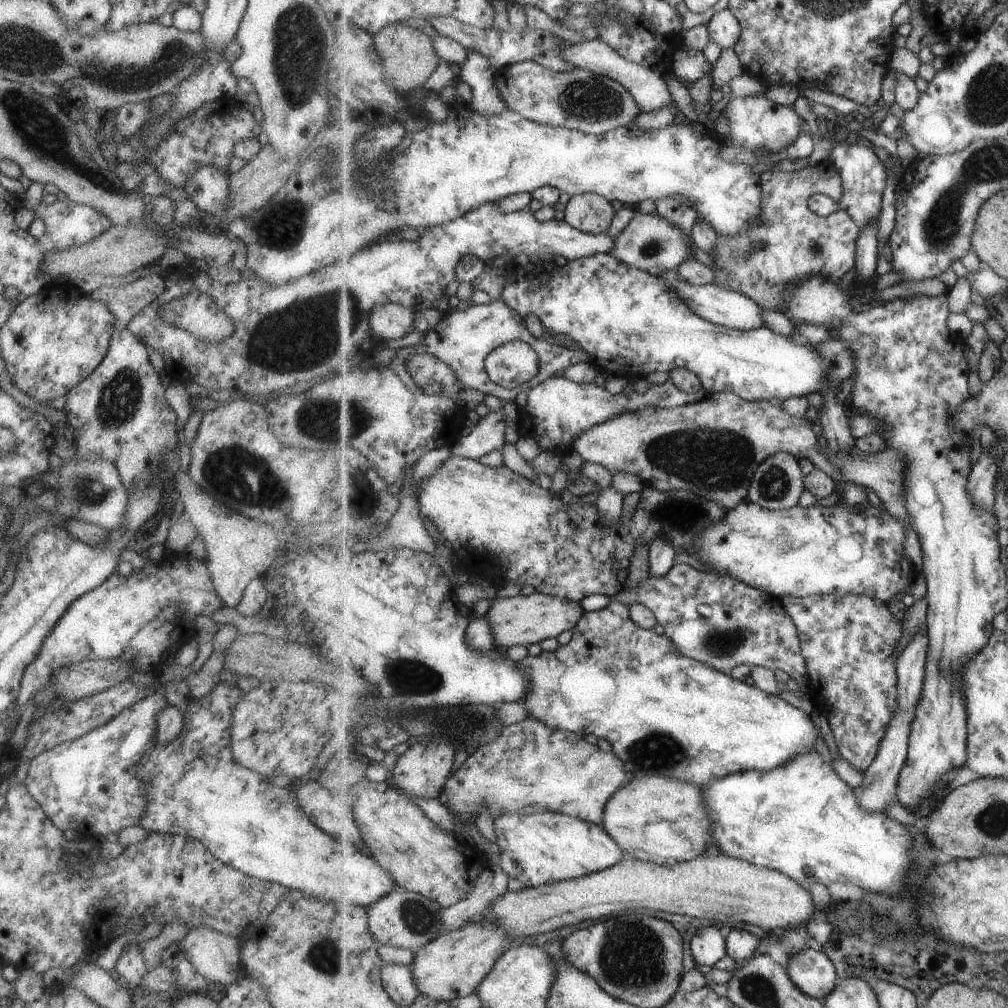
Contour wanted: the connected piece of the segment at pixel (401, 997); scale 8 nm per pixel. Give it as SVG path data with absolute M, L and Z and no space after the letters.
M386 964L382 968L382 979L387 992L400 1007L409 1007L419 996L420 990L415 984L411 967Z

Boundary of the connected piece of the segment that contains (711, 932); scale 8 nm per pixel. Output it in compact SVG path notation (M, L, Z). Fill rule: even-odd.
M717 926L703 927L691 939L691 954L697 964L714 966L728 955L726 938Z

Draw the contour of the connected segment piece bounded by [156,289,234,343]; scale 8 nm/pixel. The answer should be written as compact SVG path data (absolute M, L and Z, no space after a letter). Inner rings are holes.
M192 289L158 306L156 313L168 326L180 327L195 338L216 343L229 337L233 323L210 296Z

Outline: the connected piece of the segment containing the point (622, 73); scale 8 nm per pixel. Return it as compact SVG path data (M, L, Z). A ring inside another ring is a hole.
M599 38L584 40L579 43L563 41L560 44L560 48L562 59L572 64L575 68L587 69L595 74L623 83L623 86L626 86L627 90L634 94L635 100L642 108L643 113L650 113L652 110L659 110L673 103L673 96L669 92L669 86L667 86L667 82L663 79L662 73L657 72L651 67L646 67L623 58L623 55L619 54L617 49L614 49L610 44Z

